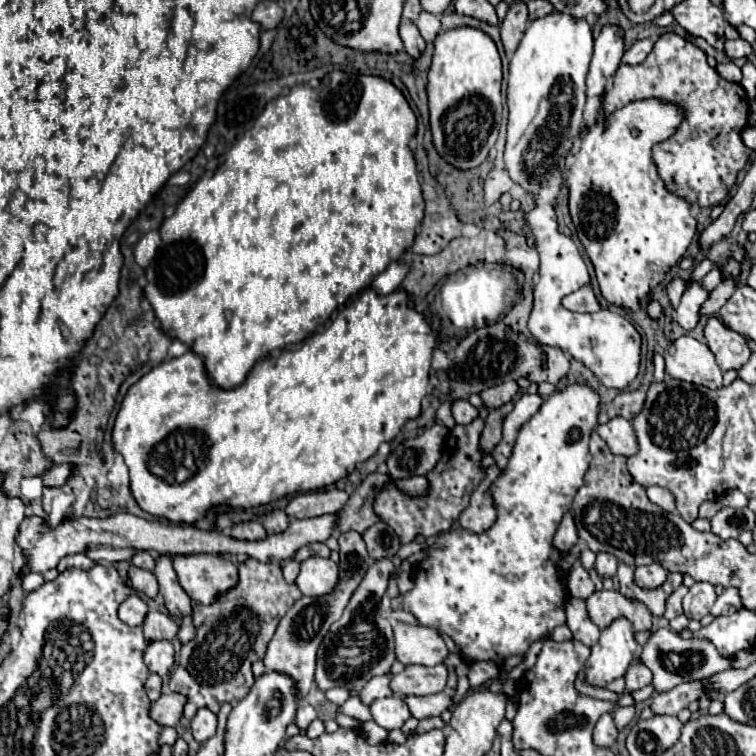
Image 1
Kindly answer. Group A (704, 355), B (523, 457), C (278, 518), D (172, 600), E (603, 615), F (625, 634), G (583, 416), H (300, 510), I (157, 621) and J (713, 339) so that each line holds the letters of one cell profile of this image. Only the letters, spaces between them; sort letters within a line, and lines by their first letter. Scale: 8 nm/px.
A
B G
C
D
E
F
H
I
J

